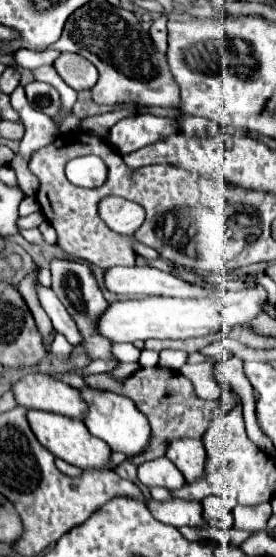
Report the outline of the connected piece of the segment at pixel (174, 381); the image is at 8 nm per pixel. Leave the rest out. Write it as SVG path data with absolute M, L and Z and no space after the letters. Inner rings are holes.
M139 368L135 374L131 374L129 378L123 378L123 380L117 380L109 374L85 374L83 380L89 386L107 388L109 392L131 398L135 402L135 406L147 416L149 426L151 426L151 446L147 446L147 450L143 450L143 454L129 458L135 466L139 466L141 462L163 456L169 442L175 438L183 438L183 436L185 438L201 438L213 420L213 410L221 412L219 400L207 402L207 400L197 398L193 392L193 384L183 374L179 374L175 370ZM169 426L171 426L171 434L169 434Z

